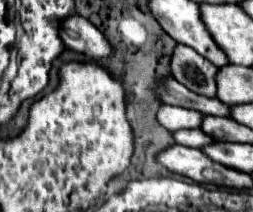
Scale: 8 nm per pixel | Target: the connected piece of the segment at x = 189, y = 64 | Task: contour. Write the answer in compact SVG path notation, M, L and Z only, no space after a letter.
M178 44L176 50L172 52L172 62L170 62L170 72L172 76L184 84L188 90L212 98L216 94L216 84L214 76L218 68L204 60L196 50Z

